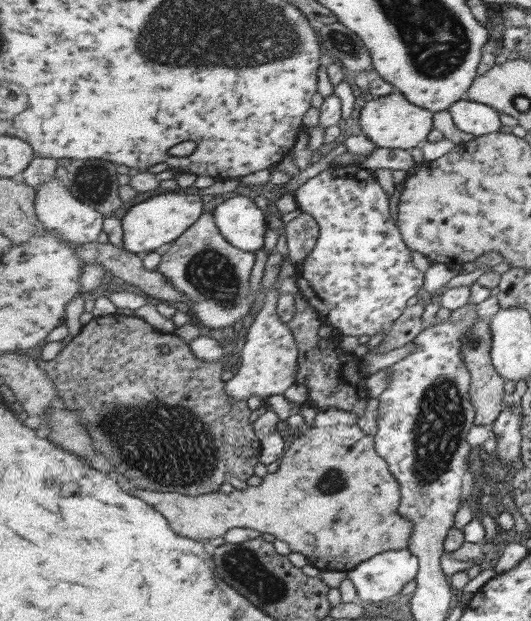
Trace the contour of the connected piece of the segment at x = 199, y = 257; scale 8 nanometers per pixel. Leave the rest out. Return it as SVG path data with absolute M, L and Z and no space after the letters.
M204 212L196 224L164 252L162 262L156 272L164 274L168 284L174 285L183 292L183 295L187 296L186 304L194 312L201 328L230 328L232 324L238 324L246 314L250 316L250 312L258 304L258 288L254 296L248 295L250 278L252 278L252 270L254 270L254 262L256 261L257 257L254 253L237 248L224 238L216 225L214 214Z

